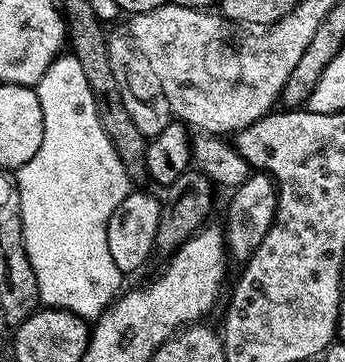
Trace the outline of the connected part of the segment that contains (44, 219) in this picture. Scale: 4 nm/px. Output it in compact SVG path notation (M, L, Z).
M75 55L58 56L33 89L44 114L44 138L37 154L17 171L25 250L37 278L40 301L46 307L64 308L85 321L94 322L116 299L119 283L125 280L110 253L106 230L110 215L132 191L132 177L121 162L109 134L105 134L101 126L93 102L93 90L89 90L89 78L85 78L81 62L77 62Z

